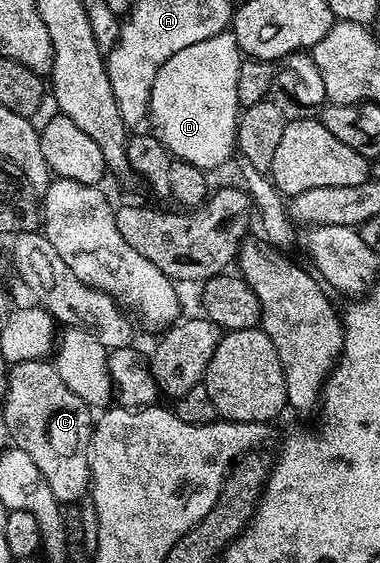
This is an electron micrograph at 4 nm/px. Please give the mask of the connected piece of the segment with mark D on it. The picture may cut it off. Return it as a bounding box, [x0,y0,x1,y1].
[148,30,243,170]

